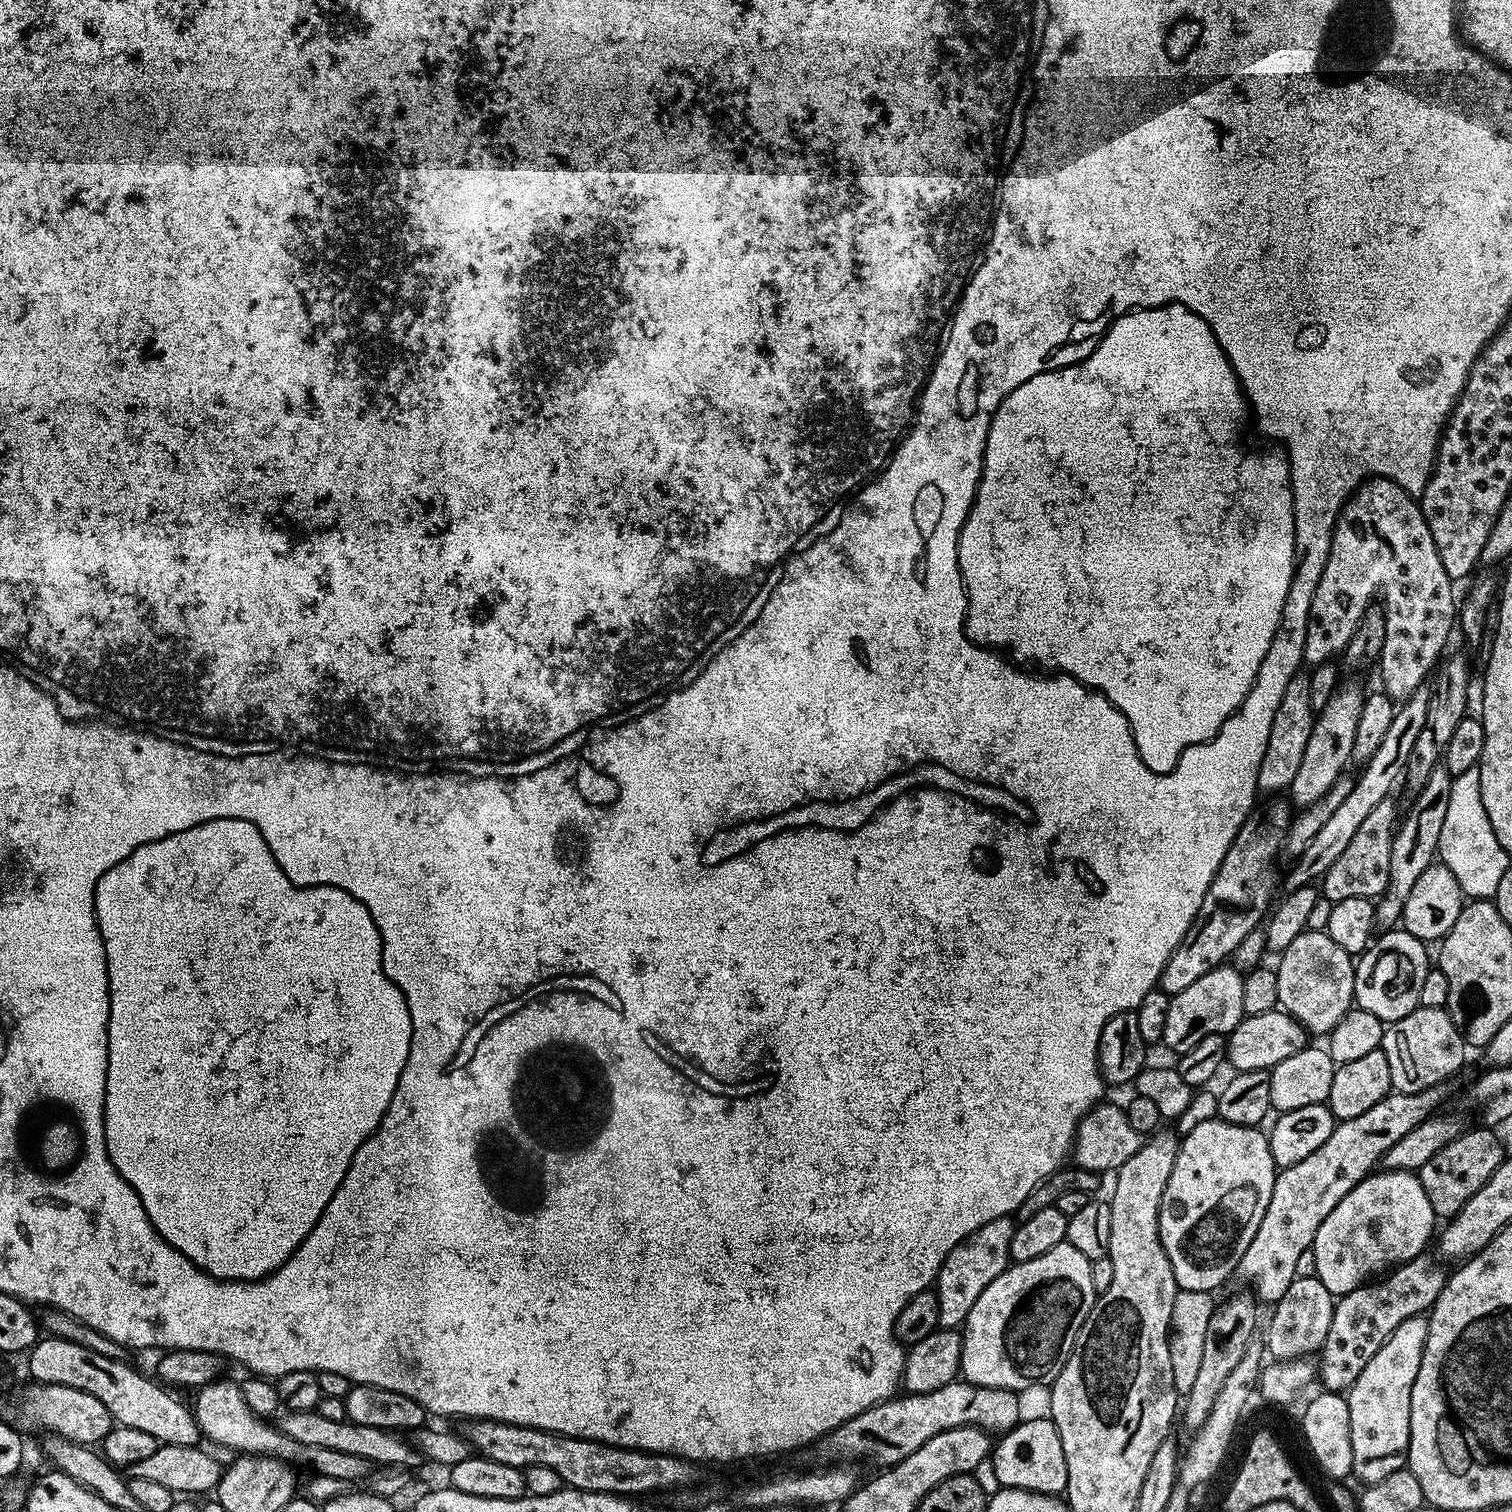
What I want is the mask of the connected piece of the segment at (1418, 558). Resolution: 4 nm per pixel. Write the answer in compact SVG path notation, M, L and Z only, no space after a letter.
M1385 476L1365 480L1344 502L1344 508L1334 526L1330 554L1326 558L1322 578L1318 578L1318 590L1314 590L1314 598L1310 602L1304 664L1315 666L1335 661L1350 642L1364 612L1374 604L1377 599L1375 596L1380 595L1384 599L1380 600L1386 620L1385 646L1378 660L1378 667L1384 671L1382 688L1393 701L1407 700L1419 688L1425 687L1429 676L1445 655L1448 635L1454 632L1458 620L1458 600L1452 597L1452 588L1454 581L1446 574L1442 558L1438 558L1434 534L1430 534L1430 526L1426 526L1424 511L1419 503L1405 488Z

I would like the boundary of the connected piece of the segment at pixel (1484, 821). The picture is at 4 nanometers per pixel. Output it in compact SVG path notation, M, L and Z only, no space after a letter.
M1479 767L1453 775L1450 802L1447 803L1437 850L1439 863L1446 865L1450 874L1458 878L1458 886L1465 897L1472 900L1495 897L1498 882L1502 882L1502 874L1506 874L1510 866L1510 857L1506 850L1502 850L1502 842L1498 842L1498 834L1494 834L1494 826L1490 826L1486 806L1482 806L1482 774Z

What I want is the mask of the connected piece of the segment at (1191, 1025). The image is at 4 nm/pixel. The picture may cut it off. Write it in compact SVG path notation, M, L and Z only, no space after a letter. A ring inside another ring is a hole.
M1225 962L1220 967L1202 974L1198 982L1186 986L1186 990L1171 997L1169 1010L1165 1015L1163 1046L1176 1052L1175 1054L1183 1054L1198 1046L1202 1038L1210 1038L1210 1034L1227 1037L1245 1018L1242 1006L1243 982L1244 972L1239 967Z

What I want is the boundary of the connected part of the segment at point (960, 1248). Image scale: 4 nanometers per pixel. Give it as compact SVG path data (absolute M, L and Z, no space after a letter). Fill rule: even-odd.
M1012 1216L994 1218L986 1222L974 1234L966 1237L961 1244L954 1246L950 1254L946 1254L946 1262L942 1262L940 1273L936 1275L934 1291L938 1298L938 1318L941 1328L959 1329L968 1319L970 1310L974 1310L974 1302L982 1295L982 1290L1002 1274L1012 1260L1010 1240L1014 1238L1016 1224Z

